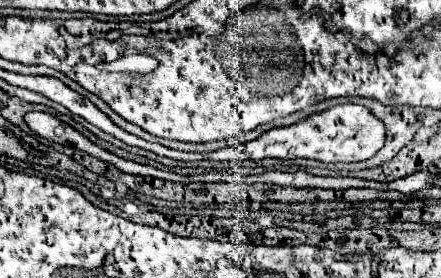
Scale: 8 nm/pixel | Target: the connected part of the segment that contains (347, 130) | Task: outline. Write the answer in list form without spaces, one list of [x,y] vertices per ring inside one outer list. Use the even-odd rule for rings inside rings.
[[[340,104],[324,112],[316,112],[296,124],[272,128],[248,144],[236,146],[240,148],[238,154],[234,154],[234,148],[208,152],[208,160],[244,160],[244,152],[246,152],[252,160],[312,158],[320,162],[360,162],[372,158],[384,146],[384,138],[386,138],[384,124],[366,106]]]

